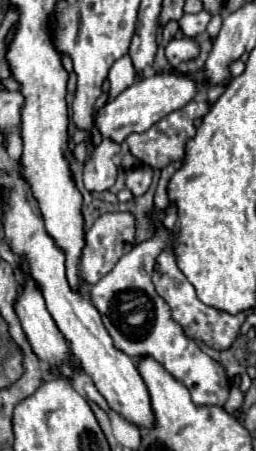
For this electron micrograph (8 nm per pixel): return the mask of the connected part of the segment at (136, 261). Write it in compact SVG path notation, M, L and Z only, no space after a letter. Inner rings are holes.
M157 231L153 239L135 245L127 255L119 259L113 271L109 271L99 283L91 287L89 291L91 301L101 313L105 329L109 331L119 351L129 355L135 363L139 363L145 357L153 357L177 381L181 381L189 389L191 401L195 405L223 407L229 397L229 385L231 385L225 367L201 351L195 339L191 339L183 331L183 327L173 319L171 307L165 303L165 299L155 293L151 273L153 273L155 257L163 251L165 245L167 245L165 235L157 235ZM135 307L143 307L143 309L135 311Z

